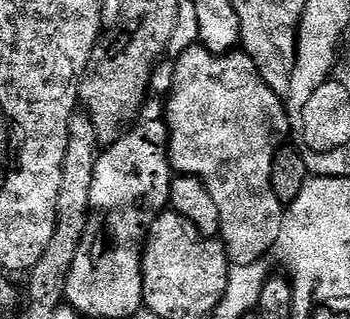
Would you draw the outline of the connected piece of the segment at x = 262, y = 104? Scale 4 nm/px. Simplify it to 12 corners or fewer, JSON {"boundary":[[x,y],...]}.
{"boundary":[[188,48],[168,160],[218,206],[233,265],[276,247],[285,101],[242,50]]}

